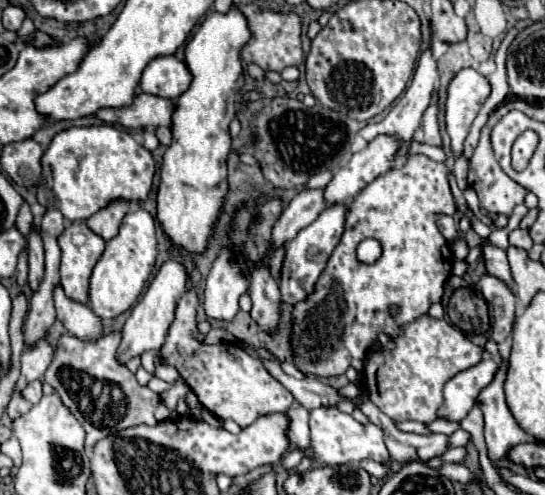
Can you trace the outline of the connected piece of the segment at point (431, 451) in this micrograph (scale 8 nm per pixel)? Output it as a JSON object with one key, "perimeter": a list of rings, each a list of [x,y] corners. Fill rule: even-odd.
{"perimeter":[[[366,401],[362,407],[364,415],[384,431],[384,443],[390,451],[390,459],[408,461],[416,459],[432,459],[440,457],[448,451],[448,435],[416,435],[416,433],[402,433],[394,427],[394,421],[386,417],[372,401]]]}

